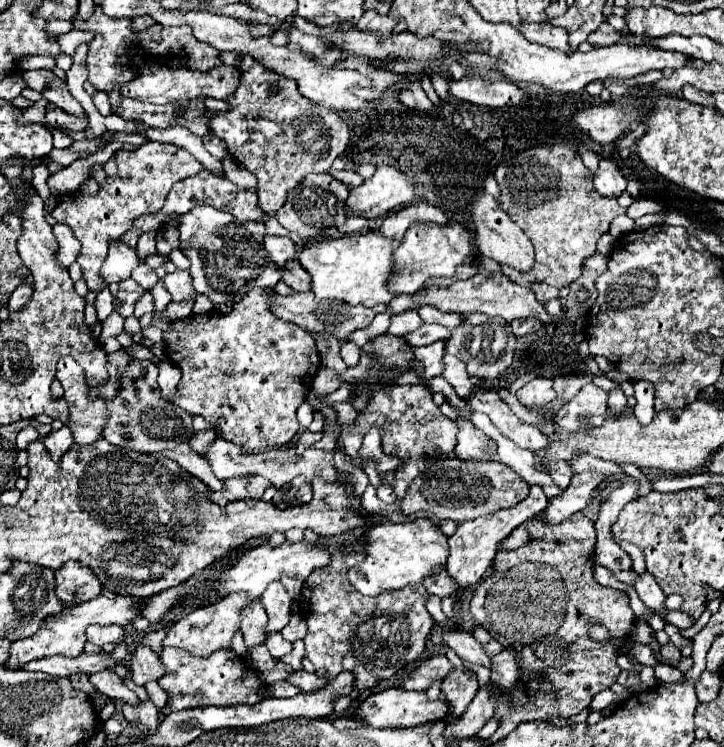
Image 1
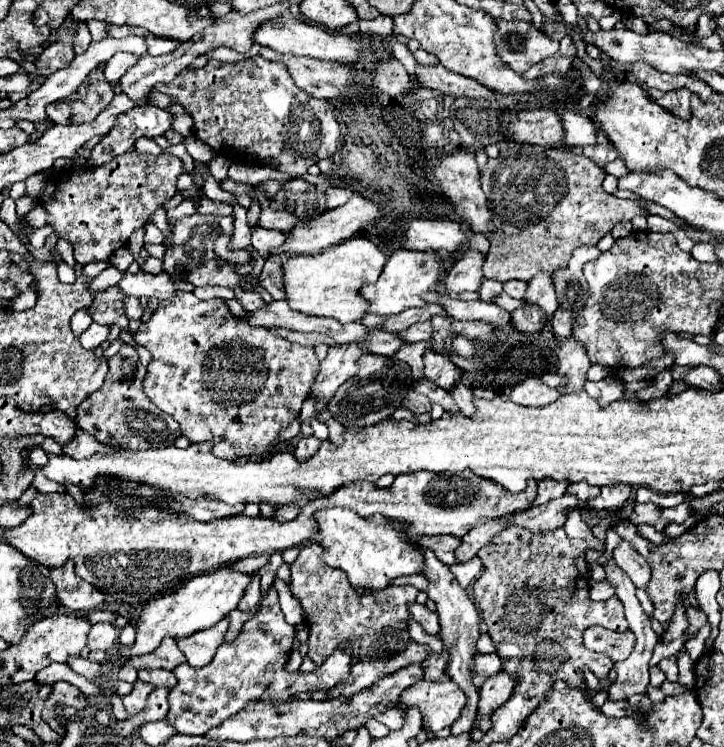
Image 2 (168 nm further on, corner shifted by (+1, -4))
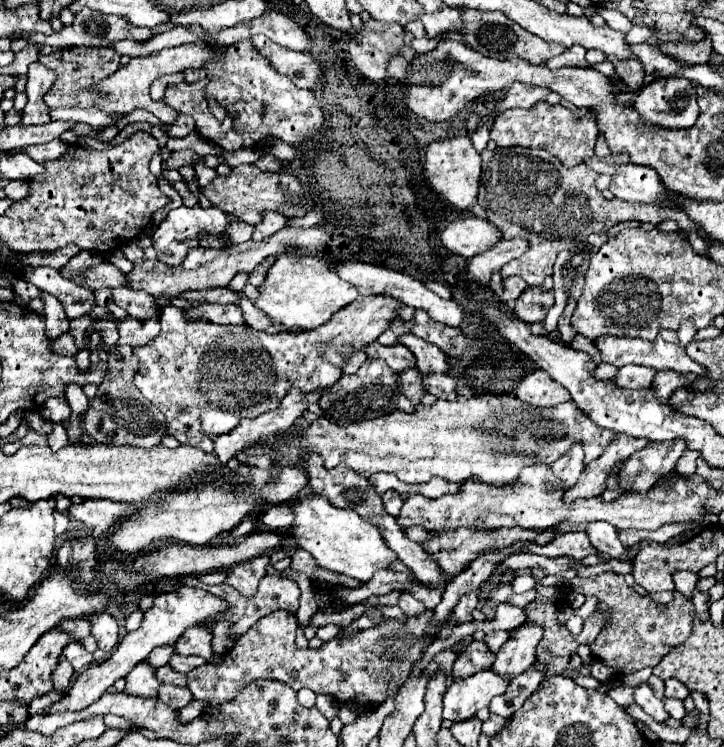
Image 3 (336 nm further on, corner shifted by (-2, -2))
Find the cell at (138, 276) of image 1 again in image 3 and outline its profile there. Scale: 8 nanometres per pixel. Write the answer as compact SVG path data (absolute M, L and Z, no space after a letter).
M152 316L146 320L128 318L128 324L120 324L118 332L120 332L118 344L128 344L134 348L140 344L148 344L152 338L156 338L160 332L160 322L158 322L158 316Z

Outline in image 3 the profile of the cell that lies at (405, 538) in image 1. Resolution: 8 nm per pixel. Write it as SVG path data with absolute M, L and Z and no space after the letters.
M316 494L302 496L292 506L292 510L296 518L294 518L290 534L296 538L296 544L308 550L316 558L318 566L326 570L368 582L374 576L374 572L388 570L390 564L398 558L396 552L392 552L386 546L380 530L374 524L368 524L368 520L364 520L352 510L332 506L322 496L316 496Z

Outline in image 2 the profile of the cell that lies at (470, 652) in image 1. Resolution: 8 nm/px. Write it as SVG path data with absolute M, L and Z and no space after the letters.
M411 602L411 604L409 604L409 614L423 626L423 630L425 630L427 634L439 634L439 630L441 630L439 618L437 618L435 612L427 610L427 606L421 606L421 604L417 604L417 602Z

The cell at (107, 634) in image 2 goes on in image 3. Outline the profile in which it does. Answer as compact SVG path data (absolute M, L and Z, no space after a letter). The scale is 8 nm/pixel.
M100 614L92 620L92 636L98 642L98 648L108 652L118 644L118 622L110 614Z

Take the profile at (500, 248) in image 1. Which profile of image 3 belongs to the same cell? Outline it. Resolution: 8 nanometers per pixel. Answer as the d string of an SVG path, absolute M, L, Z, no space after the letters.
M458 136L450 140L432 142L426 150L426 178L434 186L438 194L442 194L450 204L458 210L468 210L478 200L478 186L480 186L480 154L476 152L472 140L468 136Z

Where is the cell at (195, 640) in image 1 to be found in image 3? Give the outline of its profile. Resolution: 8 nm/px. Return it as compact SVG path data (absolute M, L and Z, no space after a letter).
M196 626L196 628L188 628L188 632L184 632L184 636L180 636L180 640L176 642L176 652L184 654L184 656L202 656L206 660L212 660L214 650L212 650L212 632L204 626Z

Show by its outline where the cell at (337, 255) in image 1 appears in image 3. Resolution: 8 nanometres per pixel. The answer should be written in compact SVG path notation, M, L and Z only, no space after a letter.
M286 254L278 256L272 268L268 270L264 284L258 288L260 298L254 302L256 308L266 312L272 318L272 322L284 324L286 328L298 326L302 330L312 330L326 324L336 310L350 304L358 296L358 290L338 276L336 272L338 260L342 258L318 260L316 256L310 254L300 258L286 256Z

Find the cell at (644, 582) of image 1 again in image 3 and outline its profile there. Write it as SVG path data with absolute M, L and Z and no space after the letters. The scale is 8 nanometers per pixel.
M592 522L586 526L586 534L590 536L590 542L592 546L604 554L608 554L610 558L614 560L624 560L624 556L636 556L638 554L638 548L640 548L640 542L632 548L626 548L620 540L618 540L618 534L616 534L616 528L608 522Z

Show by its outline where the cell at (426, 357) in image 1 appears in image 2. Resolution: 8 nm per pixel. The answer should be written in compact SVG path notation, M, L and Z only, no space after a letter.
M413 342L413 344L403 344L401 350L393 356L393 360L405 362L413 370L413 378L419 380L423 378L423 352L431 346L431 342Z

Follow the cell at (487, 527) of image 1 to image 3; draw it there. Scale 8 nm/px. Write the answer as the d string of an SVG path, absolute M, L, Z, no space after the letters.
M576 444L576 448L572 448L572 452L566 452L560 460L556 460L552 464L552 472L564 482L564 490L568 490L572 484L576 484L582 470L584 470L584 452L578 444Z

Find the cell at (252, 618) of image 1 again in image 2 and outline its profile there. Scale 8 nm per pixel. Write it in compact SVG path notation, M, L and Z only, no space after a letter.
M253 572L253 582L249 582L249 590L245 590L241 602L239 602L239 608L241 610L251 610L257 606L261 598L261 590L259 590L259 574Z

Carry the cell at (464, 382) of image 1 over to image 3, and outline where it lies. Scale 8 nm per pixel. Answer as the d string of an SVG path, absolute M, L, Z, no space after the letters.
M414 334L404 336L404 340L400 340L404 346L412 348L412 354L416 356L418 362L418 370L424 374L436 374L436 372L448 372L448 362L446 362L446 354L436 346L430 344Z

